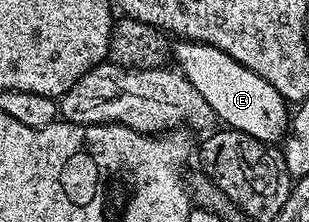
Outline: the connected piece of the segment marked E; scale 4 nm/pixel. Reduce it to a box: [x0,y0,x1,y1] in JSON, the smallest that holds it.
[174,39,290,145]

